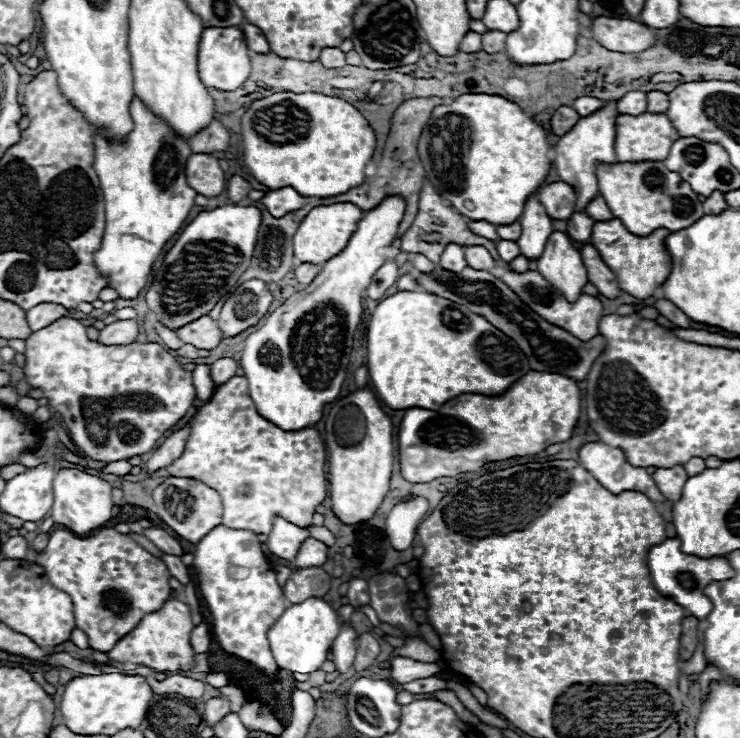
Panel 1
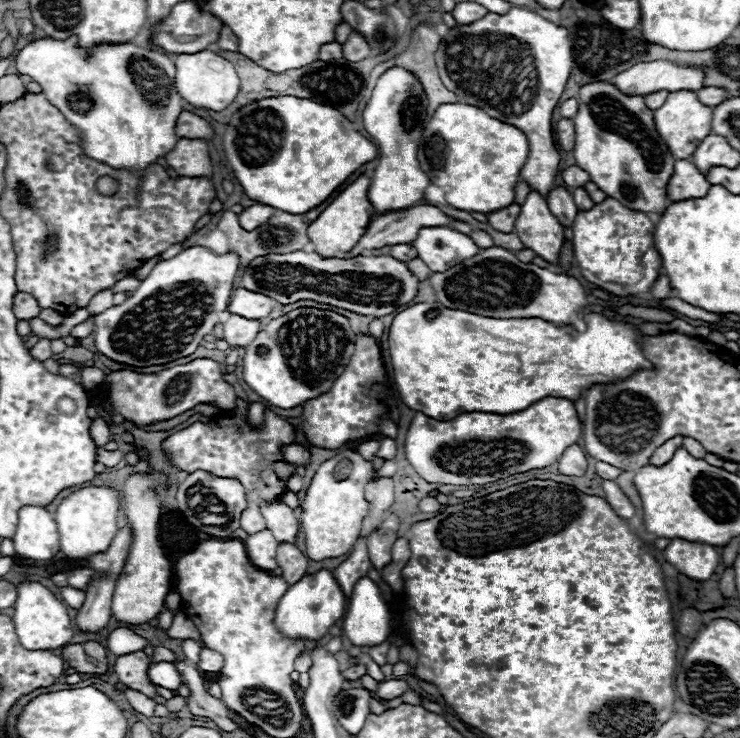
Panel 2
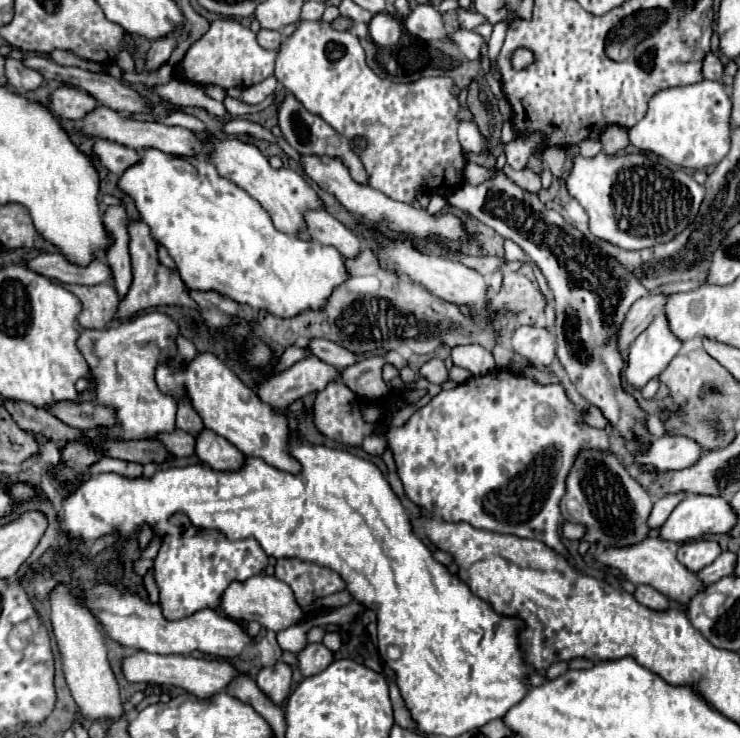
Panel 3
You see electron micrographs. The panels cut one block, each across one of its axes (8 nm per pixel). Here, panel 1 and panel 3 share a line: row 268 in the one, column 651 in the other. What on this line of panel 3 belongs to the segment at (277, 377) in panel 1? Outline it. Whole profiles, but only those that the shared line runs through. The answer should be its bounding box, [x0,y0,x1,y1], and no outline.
[624,312,680,388]

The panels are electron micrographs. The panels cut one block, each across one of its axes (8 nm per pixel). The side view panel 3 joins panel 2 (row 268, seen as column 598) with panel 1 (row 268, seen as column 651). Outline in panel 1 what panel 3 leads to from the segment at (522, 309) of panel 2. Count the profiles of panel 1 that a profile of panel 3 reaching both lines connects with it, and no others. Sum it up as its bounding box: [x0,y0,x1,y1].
[496,262,602,340]

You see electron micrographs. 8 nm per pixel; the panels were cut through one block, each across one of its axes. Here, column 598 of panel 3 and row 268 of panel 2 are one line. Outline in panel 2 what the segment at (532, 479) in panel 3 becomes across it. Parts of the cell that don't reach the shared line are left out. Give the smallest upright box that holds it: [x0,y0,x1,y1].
[412,226,480,272]

